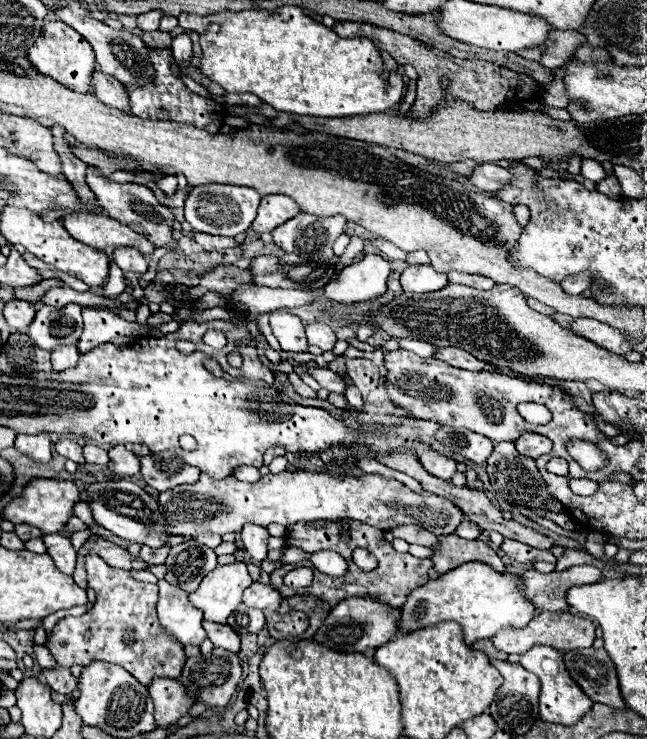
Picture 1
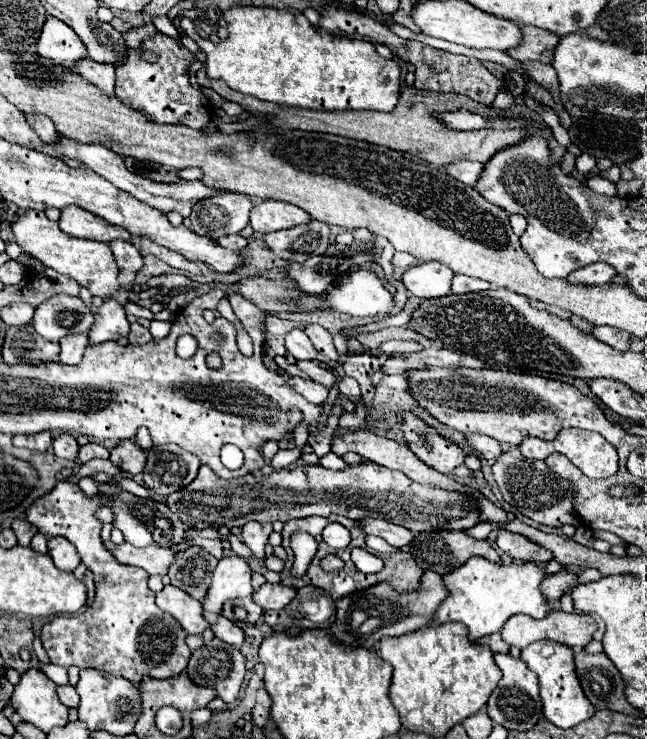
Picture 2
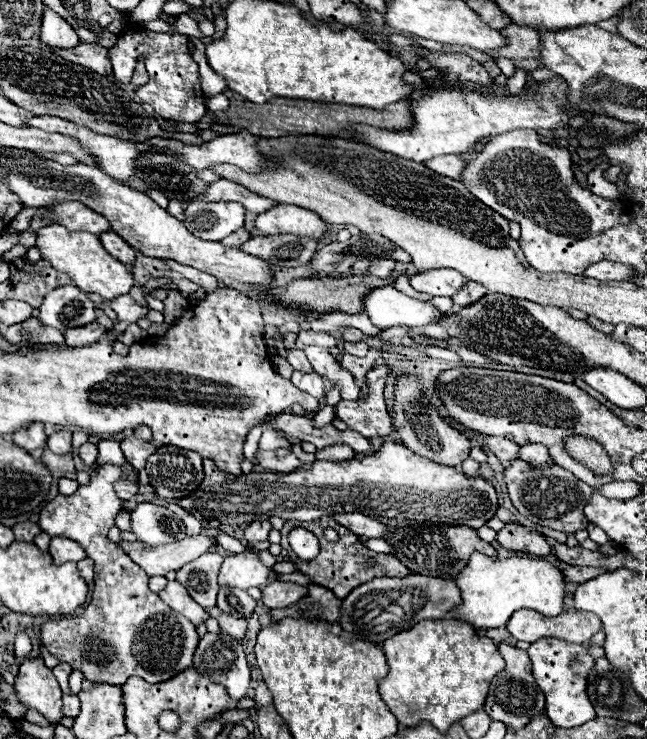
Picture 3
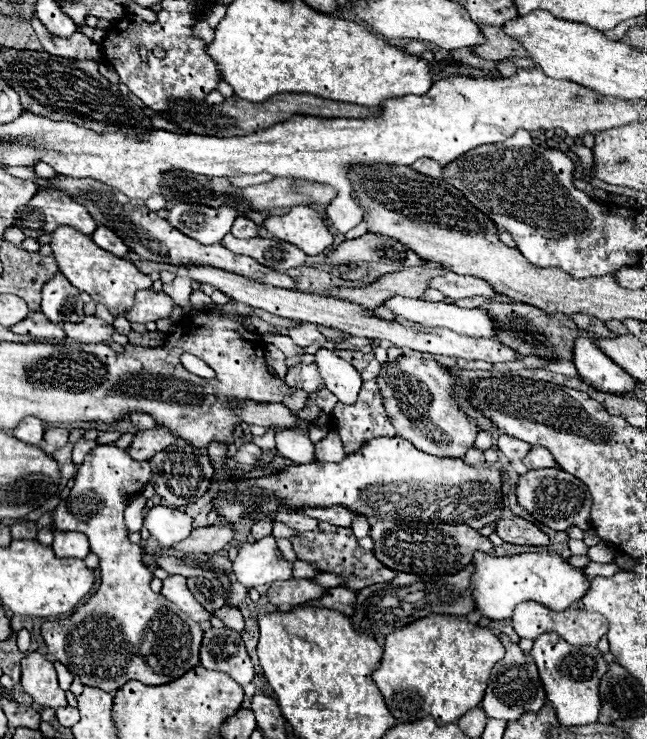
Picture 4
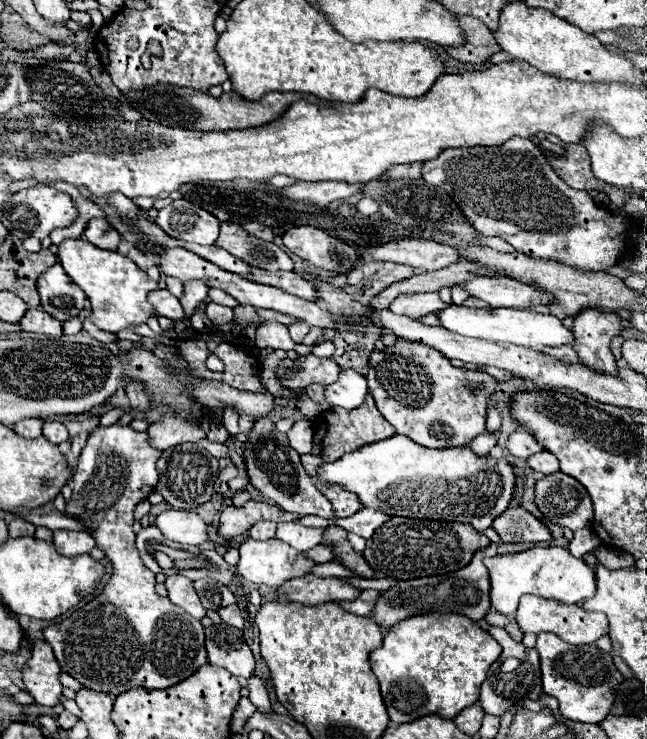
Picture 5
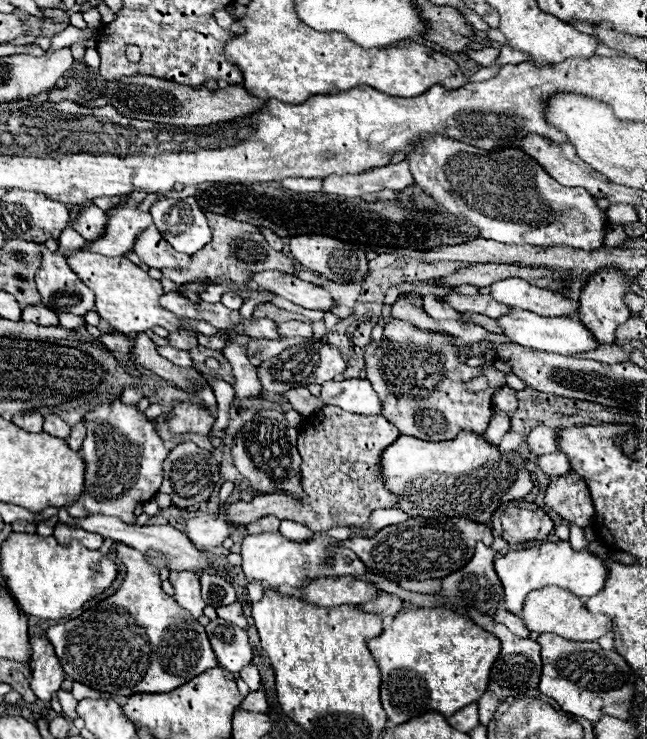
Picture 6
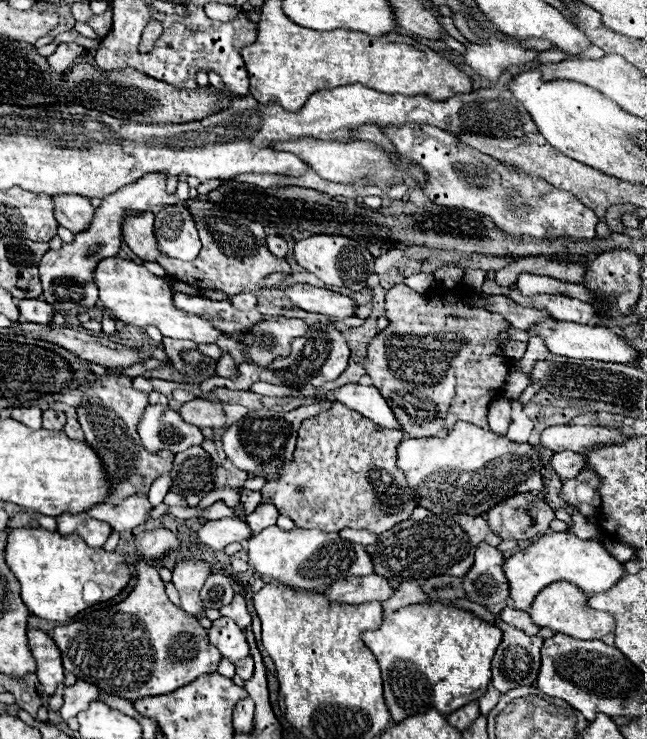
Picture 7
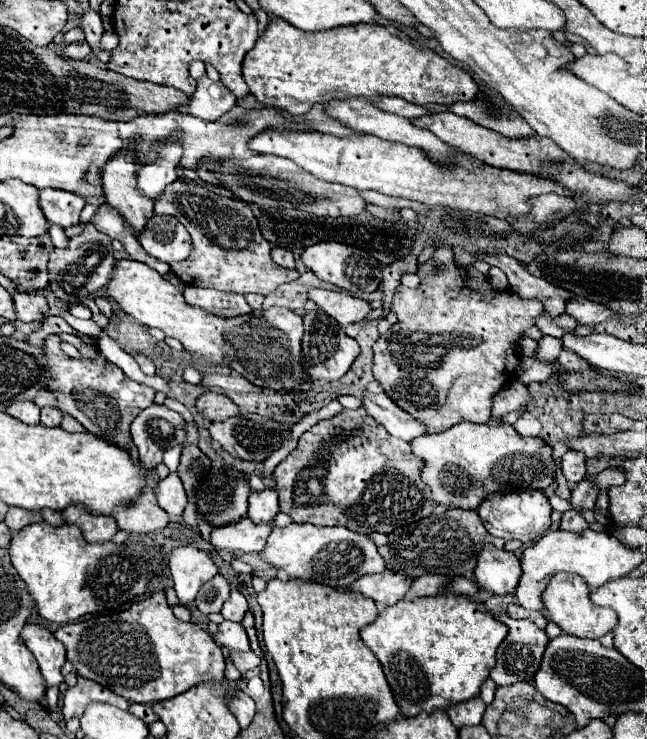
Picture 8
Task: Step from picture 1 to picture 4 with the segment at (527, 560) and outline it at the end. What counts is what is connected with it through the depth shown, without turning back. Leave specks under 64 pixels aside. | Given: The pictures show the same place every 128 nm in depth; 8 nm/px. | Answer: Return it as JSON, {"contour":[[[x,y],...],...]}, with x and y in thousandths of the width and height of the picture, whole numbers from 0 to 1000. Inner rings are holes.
{"contour":[[[791,698],[791,701],[773,701],[767,706],[767,720],[779,733],[804,736],[804,739],[847,739],[847,725],[828,714],[822,706]]]}

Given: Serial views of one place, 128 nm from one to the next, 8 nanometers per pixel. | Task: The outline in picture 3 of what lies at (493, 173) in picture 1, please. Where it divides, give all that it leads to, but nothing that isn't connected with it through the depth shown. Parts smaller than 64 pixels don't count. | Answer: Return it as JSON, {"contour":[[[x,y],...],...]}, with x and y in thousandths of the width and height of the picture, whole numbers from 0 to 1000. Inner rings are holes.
{"contour":[[[677,211],[677,214],[668,214],[665,219],[655,219],[655,222],[665,230],[671,230],[674,235],[683,235],[683,238],[692,238],[702,244],[711,241],[711,233],[717,227],[717,217],[708,211]]]}

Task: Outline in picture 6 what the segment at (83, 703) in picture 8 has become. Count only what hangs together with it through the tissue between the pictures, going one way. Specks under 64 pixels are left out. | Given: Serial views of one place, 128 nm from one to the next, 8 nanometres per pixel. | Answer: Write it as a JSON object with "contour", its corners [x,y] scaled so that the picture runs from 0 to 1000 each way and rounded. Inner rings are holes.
{"contour":[[[90,934],[90,945],[93,945],[93,953],[96,953],[96,966],[108,974],[121,972],[117,966],[117,958],[121,958],[121,947],[111,942],[111,936],[102,936],[102,934]]]}

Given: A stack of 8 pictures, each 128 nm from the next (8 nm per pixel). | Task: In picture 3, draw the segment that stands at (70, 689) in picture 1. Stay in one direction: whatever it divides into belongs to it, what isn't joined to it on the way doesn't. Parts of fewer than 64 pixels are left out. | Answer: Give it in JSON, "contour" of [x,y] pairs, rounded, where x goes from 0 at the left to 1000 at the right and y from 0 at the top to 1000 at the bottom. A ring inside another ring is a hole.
{"contour":[[[111,939],[111,942],[99,942],[99,955],[96,955],[96,966],[102,972],[117,972],[124,963],[124,950],[121,950],[121,942]]]}

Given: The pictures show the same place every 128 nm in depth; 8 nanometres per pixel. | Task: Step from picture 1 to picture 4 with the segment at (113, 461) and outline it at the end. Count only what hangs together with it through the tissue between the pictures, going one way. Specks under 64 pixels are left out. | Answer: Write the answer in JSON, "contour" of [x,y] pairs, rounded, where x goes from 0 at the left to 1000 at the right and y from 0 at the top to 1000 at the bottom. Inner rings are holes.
{"contour":[[[260,579],[219,582],[219,585],[210,585],[210,590],[207,590],[204,601],[201,601],[201,614],[210,622],[232,622],[241,612],[260,606],[272,595],[275,595],[275,590],[269,593],[269,587]]]}

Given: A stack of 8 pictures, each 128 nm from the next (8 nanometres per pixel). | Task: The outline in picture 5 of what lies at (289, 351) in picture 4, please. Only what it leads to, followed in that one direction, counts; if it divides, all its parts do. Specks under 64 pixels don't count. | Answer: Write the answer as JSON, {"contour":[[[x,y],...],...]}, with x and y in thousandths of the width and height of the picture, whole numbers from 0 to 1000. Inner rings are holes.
{"contour":[[[408,433],[408,438],[396,447],[396,468],[399,471],[436,471],[436,474],[454,474],[457,463],[445,455],[445,444],[439,438],[430,438],[423,433]]]}

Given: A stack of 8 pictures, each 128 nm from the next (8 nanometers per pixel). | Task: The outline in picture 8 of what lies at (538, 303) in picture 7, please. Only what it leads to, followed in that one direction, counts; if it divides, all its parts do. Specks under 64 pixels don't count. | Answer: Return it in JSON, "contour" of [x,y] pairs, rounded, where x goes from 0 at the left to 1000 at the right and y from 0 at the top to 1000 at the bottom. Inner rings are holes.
{"contour":[[[887,401],[875,409],[875,425],[887,428],[896,438],[912,438],[912,441],[930,438],[949,428],[949,422],[940,414],[906,406],[900,401]]]}

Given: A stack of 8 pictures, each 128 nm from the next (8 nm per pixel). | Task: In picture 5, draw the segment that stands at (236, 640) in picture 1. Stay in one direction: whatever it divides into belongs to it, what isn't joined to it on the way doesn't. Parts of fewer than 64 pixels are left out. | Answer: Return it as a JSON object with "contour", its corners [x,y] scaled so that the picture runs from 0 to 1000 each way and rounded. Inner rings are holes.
{"contour":[[[362,817],[362,820],[349,820],[349,825],[337,825],[337,831],[340,831],[340,836],[349,842],[349,844],[355,844],[355,847],[362,847],[362,850],[377,850],[377,836],[374,836],[374,831],[371,831],[371,823]]]}

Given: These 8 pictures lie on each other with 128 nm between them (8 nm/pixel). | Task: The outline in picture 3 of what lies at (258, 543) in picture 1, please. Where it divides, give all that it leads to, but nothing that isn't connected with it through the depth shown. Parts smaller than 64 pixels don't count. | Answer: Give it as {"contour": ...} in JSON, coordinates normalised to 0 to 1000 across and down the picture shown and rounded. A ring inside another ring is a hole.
{"contour":[[[399,704],[399,706],[389,706],[380,717],[377,717],[377,728],[383,731],[383,736],[393,736],[393,733],[405,733],[405,731],[414,731],[414,720],[420,717],[420,709],[414,704]]]}

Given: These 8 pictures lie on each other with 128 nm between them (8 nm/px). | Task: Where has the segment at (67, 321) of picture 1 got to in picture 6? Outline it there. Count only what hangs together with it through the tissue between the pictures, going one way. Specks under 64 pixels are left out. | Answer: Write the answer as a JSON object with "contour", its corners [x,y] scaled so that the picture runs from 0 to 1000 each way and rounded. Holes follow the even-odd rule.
{"contour":[[[74,336],[65,338],[65,360],[56,368],[56,387],[59,395],[65,398],[65,411],[80,417],[83,422],[111,422],[121,428],[130,428],[133,422],[145,419],[145,395],[117,373],[114,365],[108,365],[102,355],[102,341],[80,341]]]}

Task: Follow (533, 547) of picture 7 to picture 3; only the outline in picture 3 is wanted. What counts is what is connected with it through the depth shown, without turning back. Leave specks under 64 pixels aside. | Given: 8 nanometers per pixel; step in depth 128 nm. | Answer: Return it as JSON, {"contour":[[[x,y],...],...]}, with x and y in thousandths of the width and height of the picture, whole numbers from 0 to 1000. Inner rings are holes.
{"contour":[[[730,750],[714,777],[705,782],[714,801],[714,820],[702,825],[711,839],[739,850],[782,847],[798,825],[819,823],[841,834],[862,834],[872,828],[878,790],[869,771],[841,755],[779,755],[760,758],[748,750]]]}

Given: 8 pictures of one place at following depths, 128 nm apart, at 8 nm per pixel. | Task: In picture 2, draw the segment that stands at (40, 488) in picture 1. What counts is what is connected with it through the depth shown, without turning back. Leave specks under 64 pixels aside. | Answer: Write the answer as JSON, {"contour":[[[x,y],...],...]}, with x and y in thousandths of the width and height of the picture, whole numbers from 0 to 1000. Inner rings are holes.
{"contour":[[[90,652],[90,658],[53,679],[40,704],[49,706],[59,720],[71,725],[105,728],[142,777],[148,790],[148,806],[142,820],[117,835],[85,835],[68,844],[62,866],[80,893],[80,899],[108,904],[148,904],[213,926],[223,915],[257,920],[287,907],[297,880],[287,874],[287,853],[263,831],[238,817],[238,801],[226,793],[229,777],[207,766],[185,763],[170,744],[164,744],[155,720],[158,706],[148,701],[155,685],[164,685],[161,668],[133,674],[133,668],[105,652]]]}

